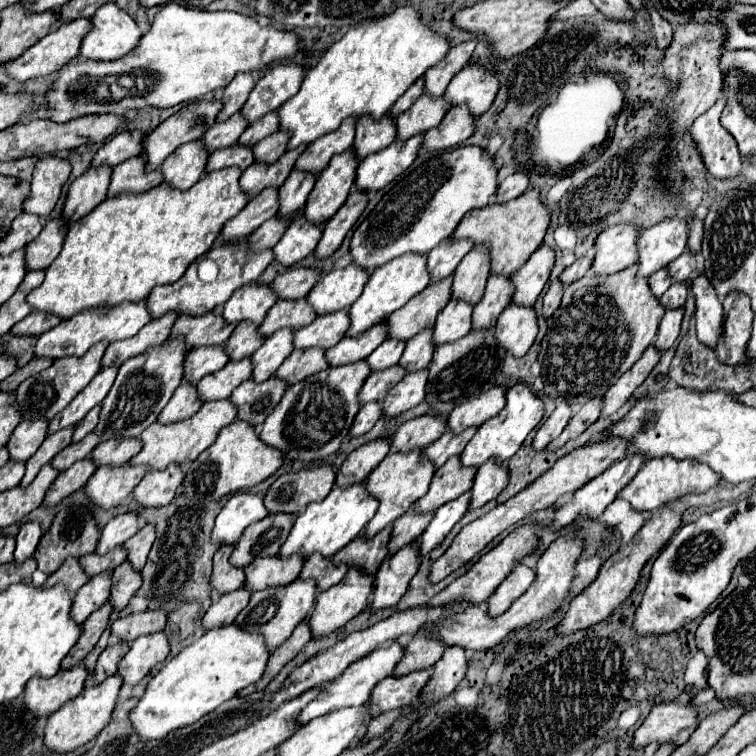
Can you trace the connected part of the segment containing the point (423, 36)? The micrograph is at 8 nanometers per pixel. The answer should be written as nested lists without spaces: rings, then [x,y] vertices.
[[[402,6],[380,20],[352,26],[324,52],[318,64],[306,72],[300,92],[278,110],[280,130],[292,132],[288,148],[314,142],[336,130],[348,116],[368,114],[372,118],[382,118],[430,66],[436,66],[446,56],[448,50],[448,40],[424,24],[420,12],[412,6]]]

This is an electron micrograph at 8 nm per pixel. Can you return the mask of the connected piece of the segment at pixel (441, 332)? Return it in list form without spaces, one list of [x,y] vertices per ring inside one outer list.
[[[452,298],[436,320],[434,344],[440,346],[466,336],[472,330],[472,308],[472,304],[464,304],[464,300]]]

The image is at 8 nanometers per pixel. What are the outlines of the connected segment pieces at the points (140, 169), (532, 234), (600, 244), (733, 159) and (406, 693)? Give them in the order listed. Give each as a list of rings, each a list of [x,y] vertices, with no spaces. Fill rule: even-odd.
[[[144,156],[128,158],[128,162],[122,162],[114,168],[108,196],[116,196],[118,192],[148,192],[162,182],[164,178],[160,170],[144,172]]]
[[[528,188],[516,200],[498,204],[490,202],[484,208],[468,212],[458,224],[454,238],[470,238],[474,244],[488,244],[492,248],[492,274],[514,274],[542,244],[546,230],[550,226],[550,210],[540,200],[538,188]]]
[[[636,222],[616,224],[604,230],[596,240],[598,252],[592,270],[596,274],[612,274],[632,266],[638,256],[638,248],[636,248],[638,234],[640,228]]]
[[[720,98],[708,112],[692,124],[692,138],[698,144],[704,164],[716,178],[732,178],[742,168],[742,158],[736,142],[720,124],[720,112],[726,98]]]
[[[418,670],[418,672],[412,672],[412,674],[408,674],[408,676],[402,676],[402,678],[384,678],[384,680],[380,680],[380,684],[376,684],[376,688],[370,692],[370,698],[368,698],[368,704],[372,704],[372,716],[368,718],[368,720],[372,720],[372,718],[376,718],[380,712],[390,712],[392,708],[402,708],[402,706],[408,706],[416,696],[418,696],[418,692],[420,692],[420,688],[428,682],[428,670]]]

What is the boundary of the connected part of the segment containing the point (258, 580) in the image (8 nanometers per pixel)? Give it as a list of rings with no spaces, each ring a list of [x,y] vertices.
[[[280,556],[258,558],[244,568],[246,584],[250,590],[264,590],[270,586],[286,586],[300,576],[300,568],[304,560],[300,556],[288,556],[288,560],[280,560]]]

